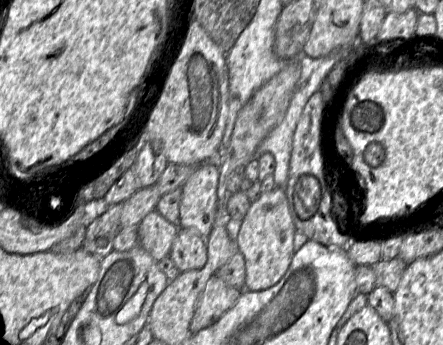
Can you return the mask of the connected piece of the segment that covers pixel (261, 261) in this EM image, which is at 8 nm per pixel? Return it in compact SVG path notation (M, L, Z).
M274 189L249 206L240 221L233 251L236 250L244 261L244 290L258 292L279 282L287 271L293 253L293 237L296 232L288 202L283 189Z

